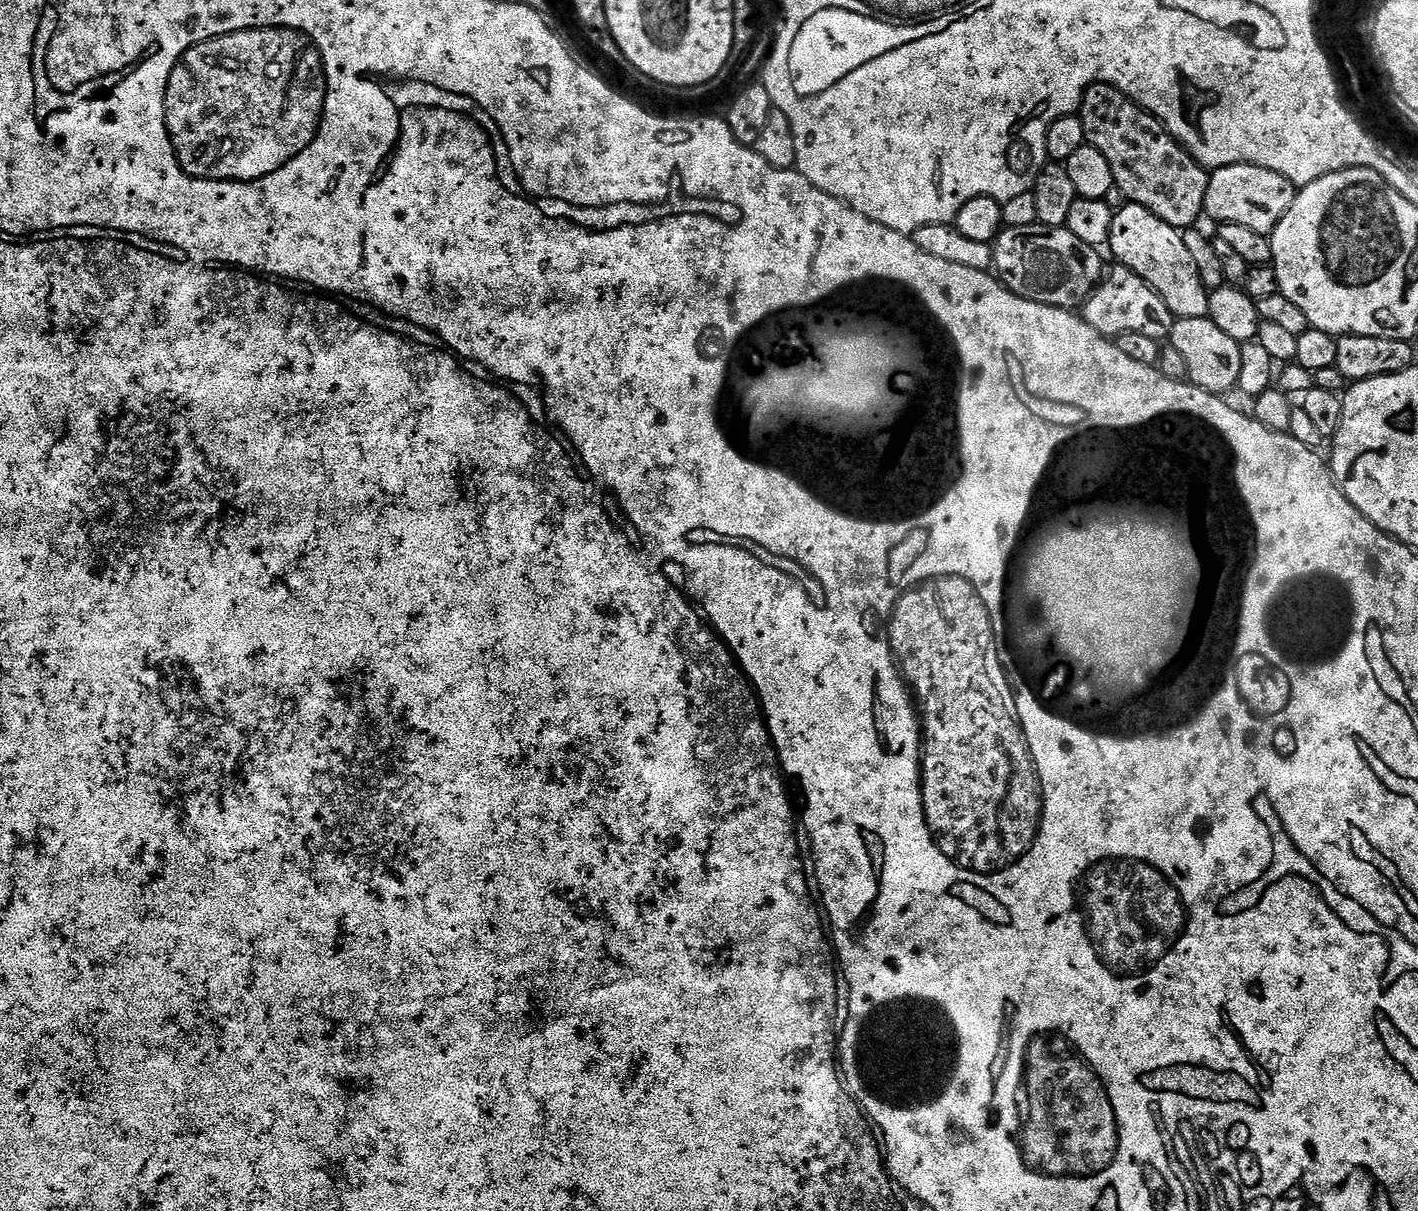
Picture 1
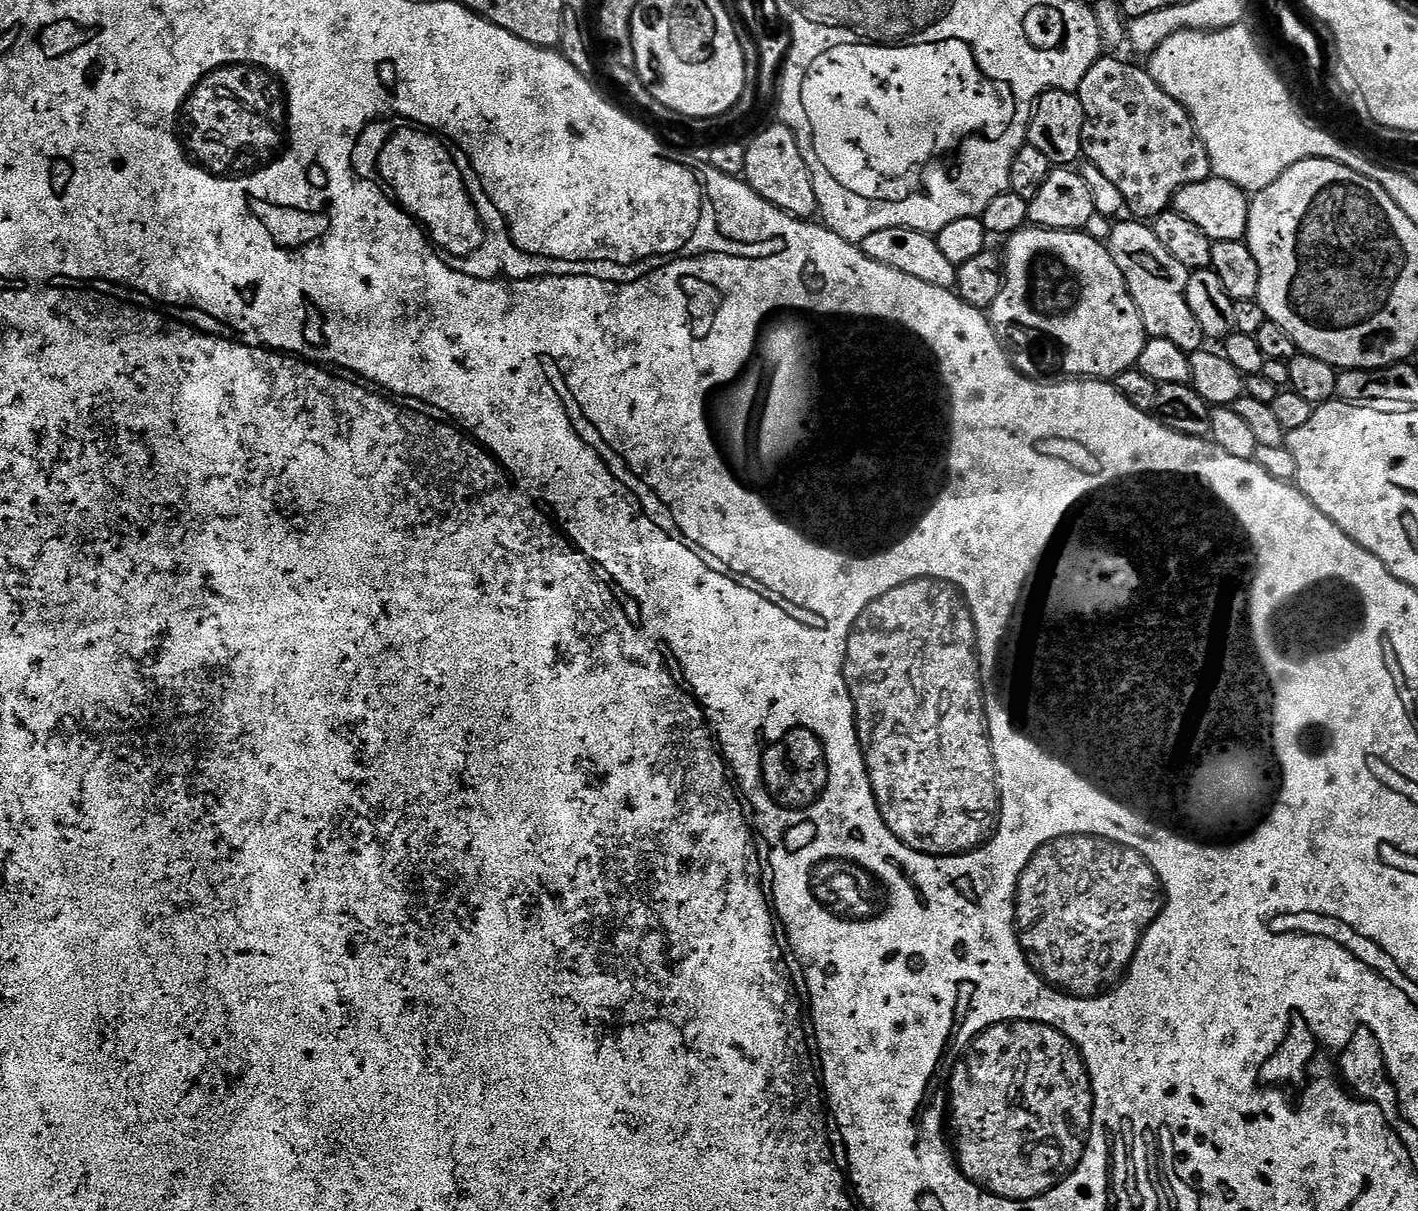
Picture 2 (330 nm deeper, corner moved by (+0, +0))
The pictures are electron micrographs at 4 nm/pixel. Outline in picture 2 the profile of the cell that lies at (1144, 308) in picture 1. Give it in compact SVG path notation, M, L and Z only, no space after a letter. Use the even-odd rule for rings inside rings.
M1025 226L1019 232L1013 232L1007 237L1008 249L1002 252L1002 277L1001 292L993 302L991 308L996 311L996 316L1016 316L1016 320L1024 320L1024 324L1032 324L1032 328L1044 328L1044 332L1052 332L1052 336L1060 336L1064 344L1068 344L1068 368L1072 368L1072 378L1091 378L1105 382L1115 381L1118 374L1137 367L1140 355L1146 343L1146 333L1142 314L1138 314L1138 306L1126 286L1123 274L1118 270L1111 252L1103 243L1100 244L1084 230L1071 228L1040 228L1037 226Z

